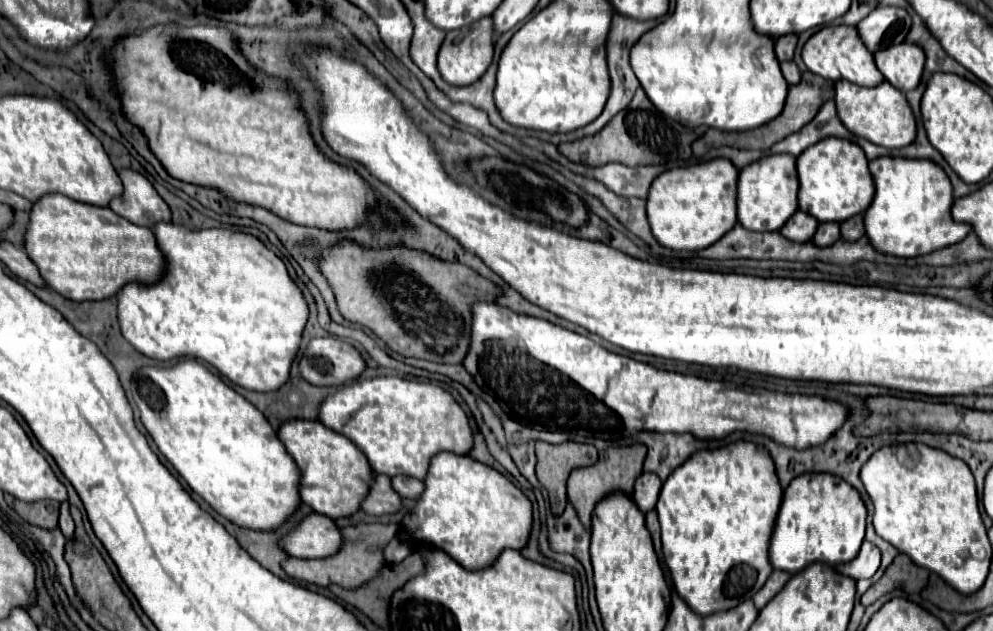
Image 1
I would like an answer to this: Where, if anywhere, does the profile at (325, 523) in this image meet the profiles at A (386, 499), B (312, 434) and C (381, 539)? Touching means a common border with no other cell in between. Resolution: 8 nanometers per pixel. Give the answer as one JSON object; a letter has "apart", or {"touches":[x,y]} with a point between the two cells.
{"A":"apart","B":{"touches":[325,515]},"C":{"touches":[325,557]}}

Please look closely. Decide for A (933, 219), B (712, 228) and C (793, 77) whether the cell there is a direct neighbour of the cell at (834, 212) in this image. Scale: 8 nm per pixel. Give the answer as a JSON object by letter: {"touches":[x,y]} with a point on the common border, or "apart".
{"A":{"touches":[874,186]},"B":"apart","C":"apart"}

